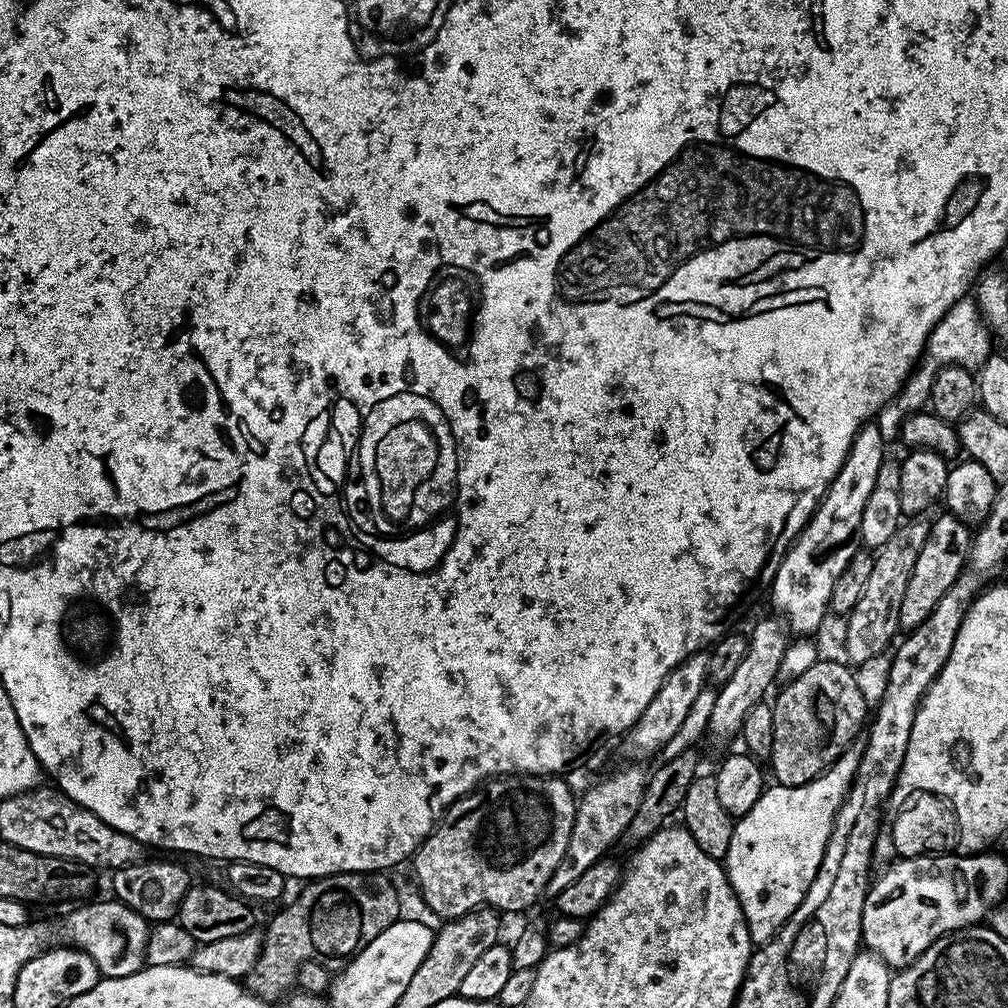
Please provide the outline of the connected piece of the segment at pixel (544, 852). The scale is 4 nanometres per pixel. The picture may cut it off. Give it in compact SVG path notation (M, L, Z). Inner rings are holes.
M509 774L499 778L492 778L483 786L463 796L460 800L455 800L448 811L440 817L432 833L420 843L420 847L412 853L410 865L412 872L416 875L416 884L420 887L420 896L424 899L424 904L436 916L441 916L441 921L457 920L459 916L465 916L467 912L475 912L478 908L491 908L504 912L520 912L523 908L528 908L541 895L545 895L550 878L554 870L558 870L558 862L562 862L562 854L566 854L566 846L570 842L570 830L574 826L576 817L577 797L572 797L572 788L566 781L560 780L559 775L555 776L526 776L523 774Z

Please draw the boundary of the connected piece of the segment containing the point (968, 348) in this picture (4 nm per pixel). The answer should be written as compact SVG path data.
M975 299L959 300L933 328L920 363L912 369L912 375L904 383L904 387L896 393L895 400L877 413L876 425L885 442L892 442L892 439L895 441L900 435L901 424L912 415L914 411L912 396L916 400L922 399L923 396L925 399L931 393L933 378L945 364L960 364L969 370L979 369L988 361L989 356L993 355L992 338L993 333L981 316Z

